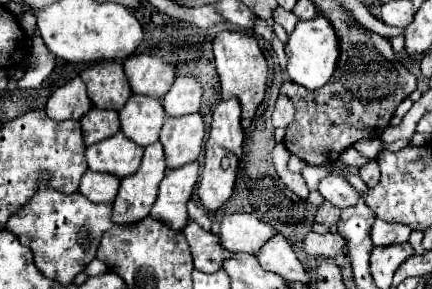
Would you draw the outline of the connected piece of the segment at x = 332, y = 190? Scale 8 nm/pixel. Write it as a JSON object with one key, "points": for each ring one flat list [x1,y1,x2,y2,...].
{"points":[[334,173,326,175,320,181,318,191,326,201,330,201,340,209,346,209,358,201,358,191,342,175,334,175]]}

